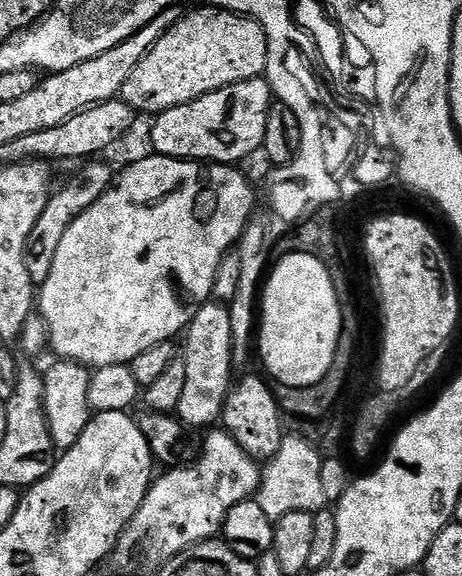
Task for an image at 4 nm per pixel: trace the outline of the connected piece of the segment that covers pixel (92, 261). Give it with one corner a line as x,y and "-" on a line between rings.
140,158
133,166
115,175
112,187
98,199
74,224
66,236
62,236
62,244
58,244
58,256
54,256
54,268
50,268
50,276
38,290
38,313
44,317
48,325
48,340
51,353
57,359
78,362
81,366
99,368
102,366
126,366
134,356
146,352
146,348
154,348
154,344
172,342
181,332
188,329
188,321
196,315
196,310
212,298
214,276
218,272
218,264
222,264
224,255
239,243
242,232
248,227
256,206
256,194
248,183
246,175
232,164
201,164
189,162
182,158

